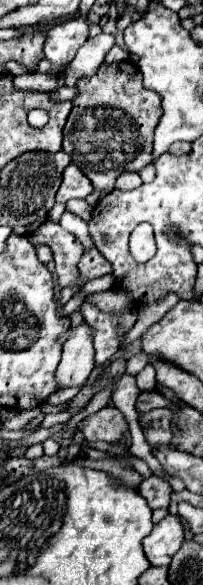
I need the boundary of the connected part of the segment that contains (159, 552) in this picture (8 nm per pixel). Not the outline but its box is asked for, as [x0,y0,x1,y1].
[142,514,184,566]

